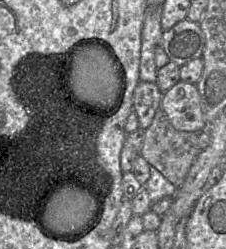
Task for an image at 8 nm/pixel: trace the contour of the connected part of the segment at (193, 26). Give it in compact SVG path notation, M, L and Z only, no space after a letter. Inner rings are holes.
M185 18L163 32L161 46L170 61L181 67L202 57L204 34L198 23Z

